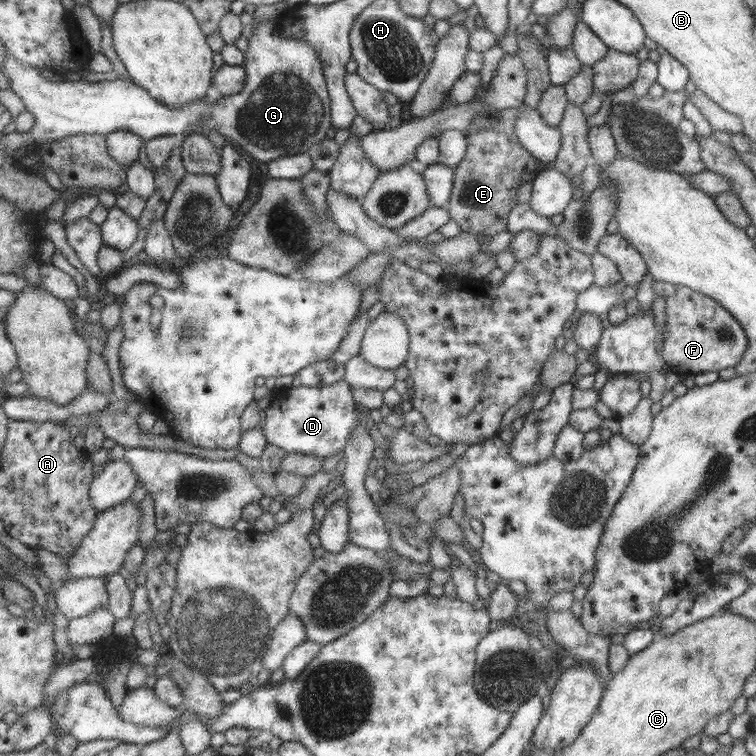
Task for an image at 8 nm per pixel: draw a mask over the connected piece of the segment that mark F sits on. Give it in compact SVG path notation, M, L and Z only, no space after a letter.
M677 286L675 293L665 296L667 338L662 343L662 357L668 364L668 370L676 375L697 374L698 372L719 372L723 368L734 367L747 339L740 324L718 302L685 286Z

